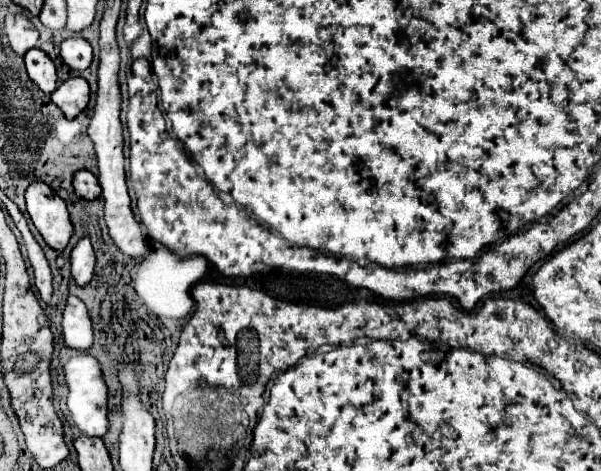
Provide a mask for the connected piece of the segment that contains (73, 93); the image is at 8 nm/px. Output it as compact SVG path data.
M71 77L51 93L51 101L65 113L67 119L73 119L87 107L89 83L83 77Z

